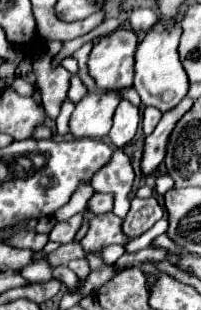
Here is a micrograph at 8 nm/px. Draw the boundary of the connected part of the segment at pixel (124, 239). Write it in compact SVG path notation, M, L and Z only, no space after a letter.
M113 213L95 215L95 219L91 219L91 227L81 241L81 247L87 253L87 263L89 263L91 269L99 271L99 269L107 267L103 257L101 257L103 247L113 245L113 243L127 245L127 243L133 241L121 231L121 225L123 225L123 219L119 219Z

